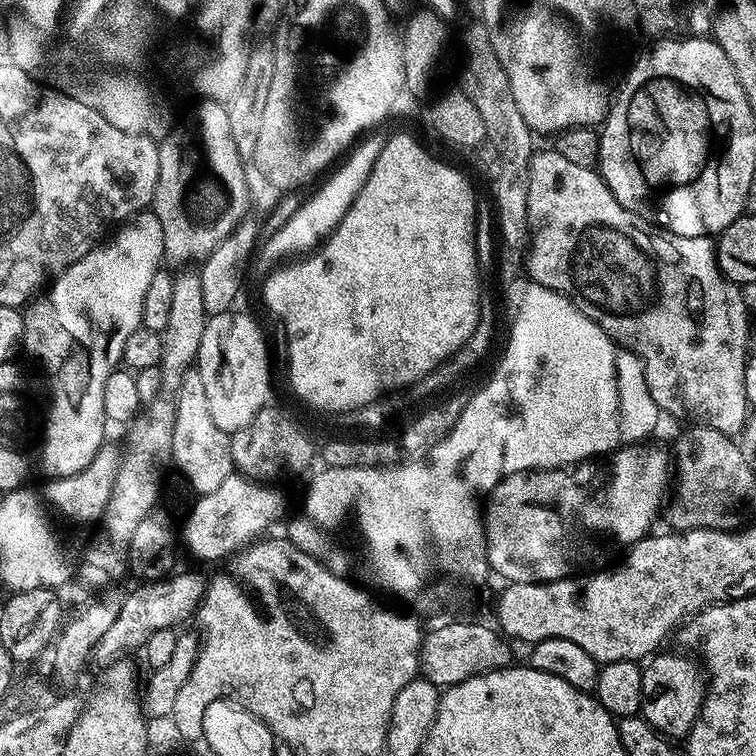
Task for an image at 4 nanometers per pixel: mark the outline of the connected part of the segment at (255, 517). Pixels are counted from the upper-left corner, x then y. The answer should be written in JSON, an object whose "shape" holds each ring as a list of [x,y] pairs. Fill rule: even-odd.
{"shape":[[[239,474],[226,478],[218,490],[203,493],[191,505],[184,528],[182,524],[183,547],[185,544],[189,554],[200,560],[220,560],[263,537],[263,532],[284,512],[284,496],[276,488],[279,487],[250,480]]]}

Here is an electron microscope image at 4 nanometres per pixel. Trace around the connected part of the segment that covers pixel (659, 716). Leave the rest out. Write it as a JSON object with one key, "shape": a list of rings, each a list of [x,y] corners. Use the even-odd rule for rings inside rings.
{"shape":[[[653,655],[643,665],[642,706],[639,715],[643,716],[645,722],[655,728],[661,736],[684,738],[700,717],[700,706],[704,701],[706,686],[704,682],[700,682],[700,674],[690,661],[682,656],[660,655]]]}

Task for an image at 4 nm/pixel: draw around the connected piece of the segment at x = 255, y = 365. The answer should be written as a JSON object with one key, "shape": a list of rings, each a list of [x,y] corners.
{"shape":[[[229,310],[216,316],[208,316],[208,325],[202,334],[202,346],[198,346],[194,365],[195,371],[202,374],[210,415],[218,425],[218,430],[229,434],[242,430],[242,426],[250,426],[257,414],[269,407],[268,395],[272,392],[272,372],[268,369],[268,344],[264,341],[264,332],[256,325],[254,317],[236,311]]]}

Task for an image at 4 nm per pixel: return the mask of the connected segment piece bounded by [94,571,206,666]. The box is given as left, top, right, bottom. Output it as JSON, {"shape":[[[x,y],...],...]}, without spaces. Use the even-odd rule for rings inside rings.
{"shape":[[[178,572],[163,580],[136,586],[140,588],[134,589],[124,601],[119,601],[114,622],[110,625],[110,630],[102,634],[102,642],[98,642],[96,647],[95,663],[107,666],[128,654],[124,652],[132,652],[135,648],[143,649],[150,634],[154,634],[154,630],[176,628],[183,620],[188,620],[191,616],[193,619],[201,600],[204,599],[206,580],[196,572]]]}

